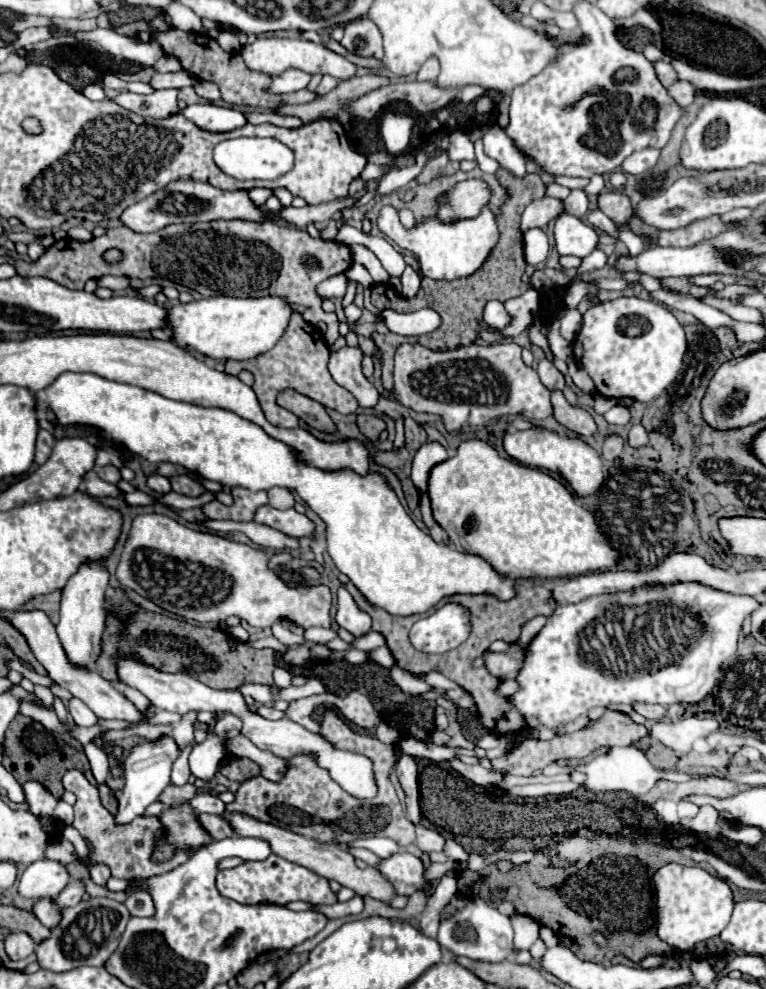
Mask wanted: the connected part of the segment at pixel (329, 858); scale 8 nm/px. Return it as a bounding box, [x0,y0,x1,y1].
[222,812,406,908]

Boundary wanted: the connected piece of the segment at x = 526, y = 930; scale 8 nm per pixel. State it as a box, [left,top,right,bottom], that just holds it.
[512,916,540,950]

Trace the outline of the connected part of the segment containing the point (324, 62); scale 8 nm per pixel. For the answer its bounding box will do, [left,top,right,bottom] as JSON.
[240,36,358,80]

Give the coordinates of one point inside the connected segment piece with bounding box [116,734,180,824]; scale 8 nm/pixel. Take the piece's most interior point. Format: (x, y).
(147, 766)

